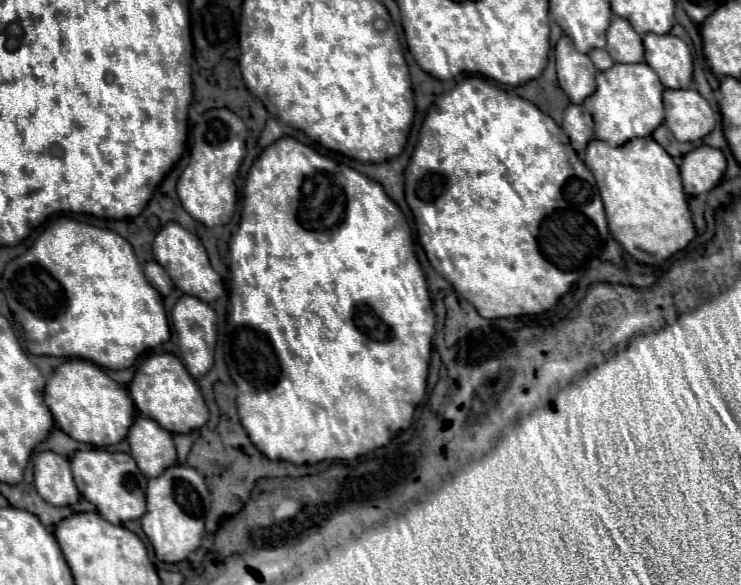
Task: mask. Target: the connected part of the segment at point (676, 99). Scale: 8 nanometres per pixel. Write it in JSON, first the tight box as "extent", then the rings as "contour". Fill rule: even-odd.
{"extent":[665,90,715,142],"contour":[[[665,90],[665,124],[679,142],[695,142],[715,128],[715,114],[709,102],[695,90]]]}

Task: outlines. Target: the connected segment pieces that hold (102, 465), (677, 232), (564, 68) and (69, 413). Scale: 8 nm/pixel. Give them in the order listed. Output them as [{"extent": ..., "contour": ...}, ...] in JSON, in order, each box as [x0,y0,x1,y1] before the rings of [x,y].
[{"extent":[71,450,147,524],"contour":[[[85,450],[71,456],[71,472],[75,484],[83,498],[97,506],[97,512],[111,524],[123,524],[127,520],[137,520],[147,508],[145,488],[147,478],[139,472],[135,460],[125,452],[107,450]]]},{"extent":[585,138,695,264],"contour":[[[635,138],[621,146],[591,140],[585,164],[599,186],[610,233],[631,258],[641,264],[659,264],[695,238],[679,168],[653,138]]]},{"extent":[557,36,595,104],"contour":[[[561,36],[557,46],[557,78],[563,92],[571,98],[573,104],[581,104],[589,94],[595,92],[595,66],[587,54],[575,52],[571,40]]]},{"extent":[45,358,135,446],"contour":[[[79,358],[67,360],[53,370],[45,386],[45,404],[49,406],[55,424],[65,434],[93,446],[111,446],[121,442],[135,416],[127,388],[111,380],[97,364]]]}]

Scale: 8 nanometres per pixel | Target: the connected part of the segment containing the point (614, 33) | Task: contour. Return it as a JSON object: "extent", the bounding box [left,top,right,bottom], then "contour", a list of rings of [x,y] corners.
{"extent":[605,16,643,62],"contour":[[[613,16],[607,30],[605,50],[613,62],[643,62],[643,44],[641,36],[631,28],[631,24],[619,16]]]}

